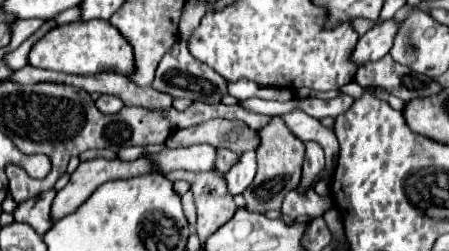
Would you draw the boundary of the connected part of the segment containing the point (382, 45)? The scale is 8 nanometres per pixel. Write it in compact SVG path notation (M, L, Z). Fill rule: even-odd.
M394 18L376 24L364 36L360 36L352 52L352 60L356 64L364 64L386 56L394 44L394 36L398 34L398 28L400 28L400 20L394 20Z

